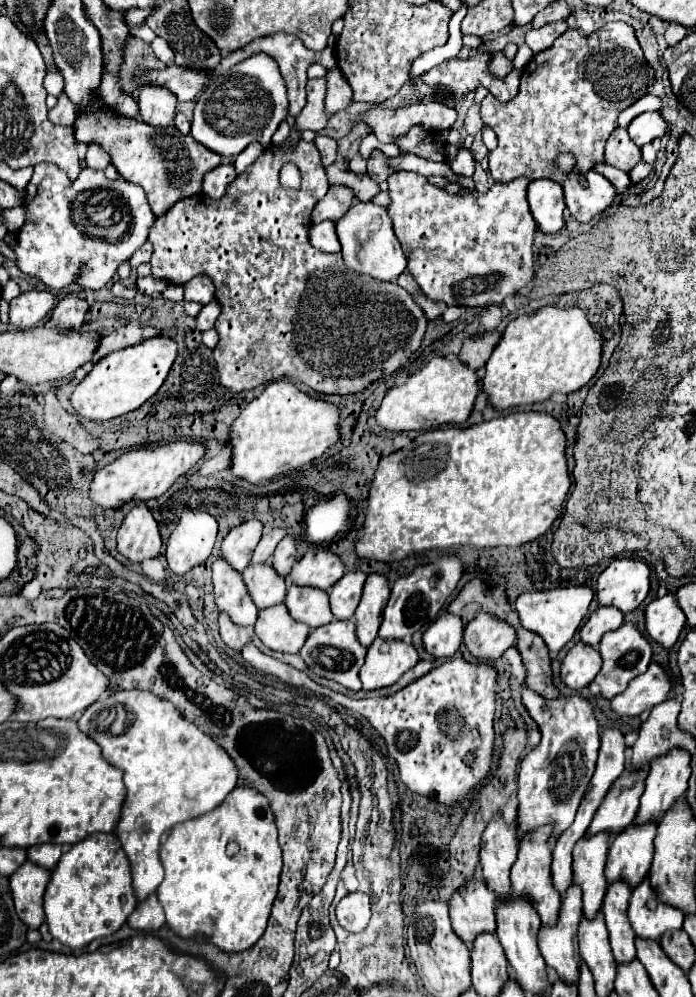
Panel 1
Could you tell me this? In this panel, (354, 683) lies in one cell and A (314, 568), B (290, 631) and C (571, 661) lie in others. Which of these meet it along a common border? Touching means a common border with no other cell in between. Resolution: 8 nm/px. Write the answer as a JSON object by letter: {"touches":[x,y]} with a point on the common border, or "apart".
{"A":"apart","B":{"touches":[305,641]},"C":"apart"}

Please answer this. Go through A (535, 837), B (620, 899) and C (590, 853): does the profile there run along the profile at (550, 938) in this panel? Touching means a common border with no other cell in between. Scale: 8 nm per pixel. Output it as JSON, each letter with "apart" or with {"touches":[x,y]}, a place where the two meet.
{"A":{"touches":[558,913]},"B":"apart","C":{"touches":[581,896]}}

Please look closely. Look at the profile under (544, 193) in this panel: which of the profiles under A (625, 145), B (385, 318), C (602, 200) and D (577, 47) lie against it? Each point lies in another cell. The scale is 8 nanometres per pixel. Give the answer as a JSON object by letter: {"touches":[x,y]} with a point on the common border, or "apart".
{"A":"apart","B":"apart","C":{"touches":[564,197]},"D":{"touches":[546,178]}}

